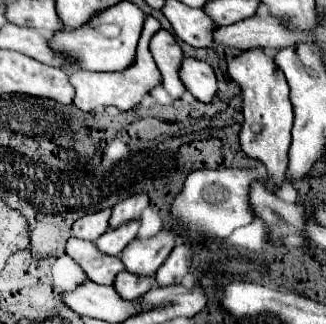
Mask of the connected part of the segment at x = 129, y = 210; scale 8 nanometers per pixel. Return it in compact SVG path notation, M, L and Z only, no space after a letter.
M133 194L133 196L121 200L119 204L113 206L113 214L111 214L109 226L111 226L111 228L117 228L117 226L123 224L123 222L141 218L141 212L143 212L147 206L149 206L149 198L147 198L145 194Z

